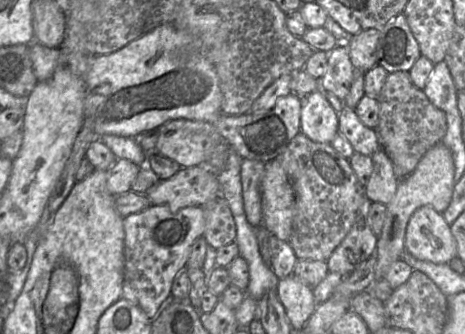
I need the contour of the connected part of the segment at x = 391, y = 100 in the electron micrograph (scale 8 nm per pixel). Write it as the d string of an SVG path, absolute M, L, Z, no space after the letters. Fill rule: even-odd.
M407 71L388 73L376 99L379 103L379 122L375 129L380 148L390 158L398 180L405 179L414 171L424 154L441 142L447 131L446 115L412 83Z

